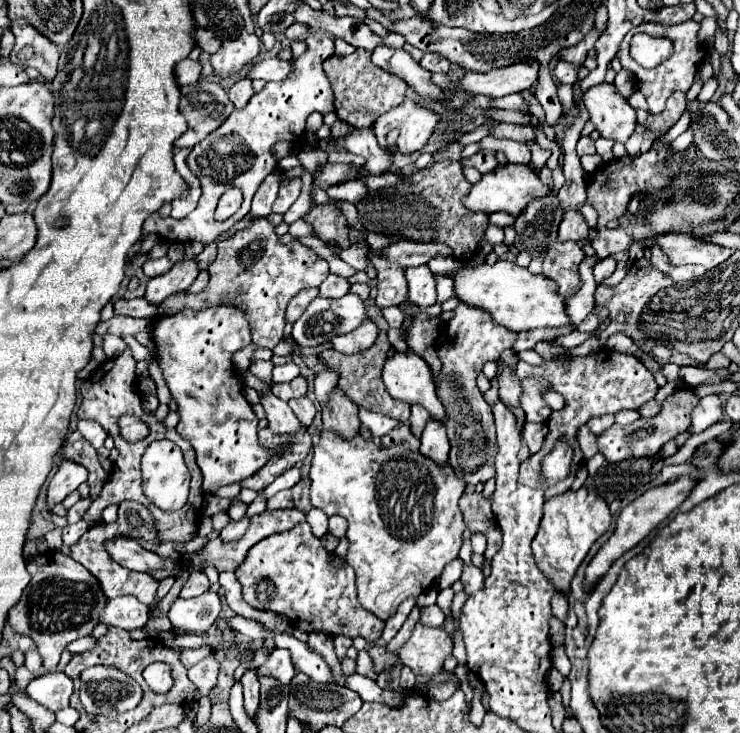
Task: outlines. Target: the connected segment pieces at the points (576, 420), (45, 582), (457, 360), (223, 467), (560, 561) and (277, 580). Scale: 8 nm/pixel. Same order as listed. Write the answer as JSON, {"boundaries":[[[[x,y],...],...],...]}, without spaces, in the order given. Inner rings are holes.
{"boundaries":[[[[602,348],[600,352],[594,352],[594,354],[584,356],[584,358],[572,358],[568,364],[546,362],[542,366],[532,366],[532,364],[526,364],[526,362],[518,362],[514,366],[514,374],[520,380],[526,380],[526,378],[544,380],[544,382],[548,382],[550,390],[558,392],[566,400],[562,410],[552,412],[552,416],[548,420],[548,430],[550,432],[546,434],[542,448],[520,464],[520,476],[518,476],[520,484],[530,484],[532,478],[538,478],[538,468],[540,468],[540,462],[542,462],[540,458],[544,458],[544,454],[548,454],[554,448],[554,442],[560,438],[560,434],[566,436],[568,442],[572,444],[572,448],[574,448],[572,464],[574,464],[574,468],[580,468],[580,462],[584,460],[584,454],[582,454],[582,448],[576,440],[578,430],[588,420],[592,420],[596,416],[612,414],[612,412],[618,412],[618,410],[624,410],[624,408],[634,410],[640,404],[646,404],[650,398],[654,398],[654,394],[658,390],[658,384],[654,382],[652,374],[648,372],[648,368],[636,356],[622,354],[622,352],[608,350],[608,348]]],[[[62,552],[36,556],[28,562],[28,572],[32,574],[32,580],[24,588],[20,602],[10,610],[8,624],[12,630],[30,636],[36,642],[46,668],[56,670],[62,650],[72,640],[92,634],[108,598],[104,598],[100,582],[96,582],[86,568]]],[[[458,304],[452,318],[444,324],[444,334],[434,342],[434,350],[442,362],[440,374],[436,376],[436,394],[446,410],[444,426],[450,438],[450,464],[458,478],[464,482],[478,484],[494,476],[494,456],[496,456],[496,428],[492,410],[482,398],[476,386],[476,376],[482,372],[484,362],[496,360],[504,350],[512,348],[518,332],[510,332],[504,326],[496,326],[492,316],[484,310]],[[446,342],[450,348],[446,348]]],[[[212,306],[204,310],[180,310],[174,316],[156,316],[152,318],[152,340],[158,352],[158,364],[162,368],[166,386],[172,398],[178,402],[180,422],[176,432],[188,440],[196,452],[196,462],[202,470],[204,492],[216,492],[220,486],[242,482],[244,478],[258,472],[274,450],[264,450],[256,434],[256,414],[250,402],[244,398],[242,374],[234,368],[232,356],[252,342],[248,314],[236,306]]],[[[580,488],[576,492],[564,492],[560,496],[554,496],[546,500],[544,504],[544,518],[540,522],[540,530],[532,542],[532,550],[536,556],[536,564],[542,570],[542,574],[552,582],[554,590],[560,594],[568,594],[570,582],[592,548],[592,544],[610,528],[612,514],[608,510],[608,504],[598,498],[596,494],[590,494],[586,488]]],[[[308,522],[300,523],[286,532],[272,534],[252,546],[248,558],[244,558],[244,562],[236,568],[236,578],[242,584],[242,594],[248,604],[260,610],[272,610],[276,614],[282,614],[304,632],[314,630],[326,634],[346,634],[350,638],[364,636],[368,642],[374,642],[384,630],[384,622],[360,606],[356,598],[352,566],[348,566],[348,562],[332,566],[332,554],[322,546],[320,538],[312,534]]]]}

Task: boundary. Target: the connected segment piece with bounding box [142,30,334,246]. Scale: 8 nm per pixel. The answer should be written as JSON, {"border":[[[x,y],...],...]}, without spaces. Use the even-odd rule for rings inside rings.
{"border":[[[312,30],[306,36],[306,44],[308,44],[308,50],[300,58],[294,58],[292,62],[294,72],[286,80],[266,82],[266,86],[260,92],[256,92],[242,110],[234,110],[220,128],[208,134],[204,142],[198,142],[188,154],[188,166],[202,184],[202,196],[200,196],[196,210],[190,212],[182,220],[160,218],[158,214],[152,214],[144,222],[142,236],[158,234],[166,242],[178,242],[178,244],[202,242],[206,246],[214,242],[220,234],[228,232],[238,220],[242,220],[248,214],[256,188],[278,166],[278,158],[272,150],[274,144],[280,140],[298,142],[304,136],[306,118],[314,110],[320,114],[328,114],[334,110],[334,94],[322,70],[322,62],[334,54],[334,40],[328,38],[328,34],[324,34],[322,30]],[[232,186],[238,186],[244,192],[242,208],[228,220],[216,222],[214,220],[216,204],[220,196]]]}

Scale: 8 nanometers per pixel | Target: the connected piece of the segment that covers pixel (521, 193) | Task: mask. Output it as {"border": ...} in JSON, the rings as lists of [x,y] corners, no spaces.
{"border":[[[504,164],[484,174],[482,180],[472,186],[470,194],[464,198],[464,206],[472,212],[486,212],[486,214],[508,212],[510,216],[518,218],[524,212],[524,206],[528,206],[528,202],[534,202],[536,198],[544,198],[548,196],[548,192],[550,188],[540,180],[538,172],[528,164]]]}

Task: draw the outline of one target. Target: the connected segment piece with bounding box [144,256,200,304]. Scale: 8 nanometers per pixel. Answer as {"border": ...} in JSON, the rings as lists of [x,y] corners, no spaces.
{"border":[[[186,256],[184,260],[176,262],[172,266],[170,272],[150,278],[148,286],[146,286],[146,294],[144,298],[152,304],[160,304],[164,298],[186,290],[198,276],[198,262],[194,256]]]}

